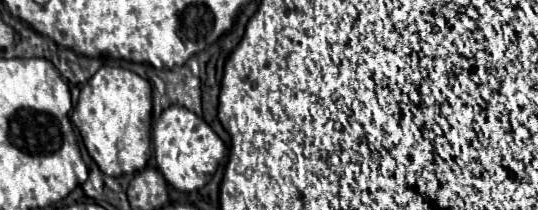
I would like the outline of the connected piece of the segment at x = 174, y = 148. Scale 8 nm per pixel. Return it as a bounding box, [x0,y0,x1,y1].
[154,106,226,192]

